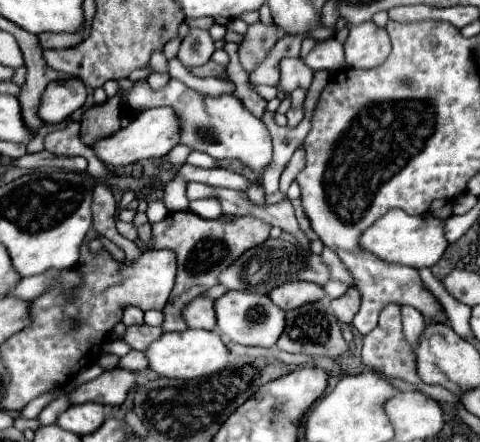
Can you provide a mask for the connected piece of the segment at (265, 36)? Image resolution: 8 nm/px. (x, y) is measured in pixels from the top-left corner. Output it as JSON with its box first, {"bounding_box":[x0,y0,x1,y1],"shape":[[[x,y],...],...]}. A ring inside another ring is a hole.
{"bounding_box":[240,21,282,73],"shape":[[[262,21],[250,25],[248,33],[244,37],[244,43],[240,45],[242,67],[250,73],[250,69],[254,69],[254,65],[258,61],[262,61],[262,57],[266,57],[266,53],[270,51],[270,47],[280,37],[282,37],[282,31],[276,25],[264,25]]]}

